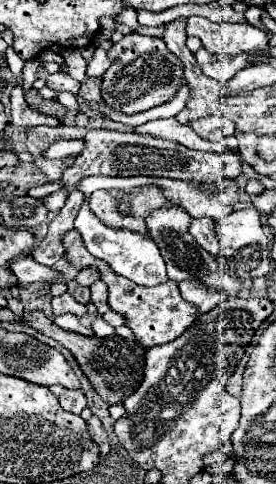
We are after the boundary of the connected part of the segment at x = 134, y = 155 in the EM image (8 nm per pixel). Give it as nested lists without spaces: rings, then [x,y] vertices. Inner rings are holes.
[[[110,129],[88,131],[84,139],[86,147],[76,157],[74,165],[68,167],[62,175],[66,187],[74,187],[88,175],[108,175],[108,177],[132,177],[132,175],[150,175],[150,177],[170,177],[192,183],[222,183],[224,179],[236,181],[242,173],[242,163],[236,153],[204,153],[186,149],[174,141],[164,141],[156,137],[144,137],[132,131],[120,133]]]

